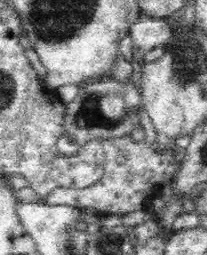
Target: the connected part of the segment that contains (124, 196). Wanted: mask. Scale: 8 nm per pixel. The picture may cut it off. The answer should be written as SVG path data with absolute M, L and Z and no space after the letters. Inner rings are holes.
M132 134L114 137L111 140L101 138L101 143L105 148L105 163L103 164L102 176L96 178L90 184L73 187L70 185L57 184L46 196L41 198L34 186L26 186L16 189L16 197L30 203L41 203L45 205L60 206L70 204L76 209L90 209L95 212L102 211L108 214L122 215L140 209L153 207L156 203L151 203L149 197L152 193L146 193L142 185L147 186L145 178L152 178L157 185L163 184L166 180L172 180L178 168L178 152L172 145L166 144L152 146L146 137L143 140L134 140Z

